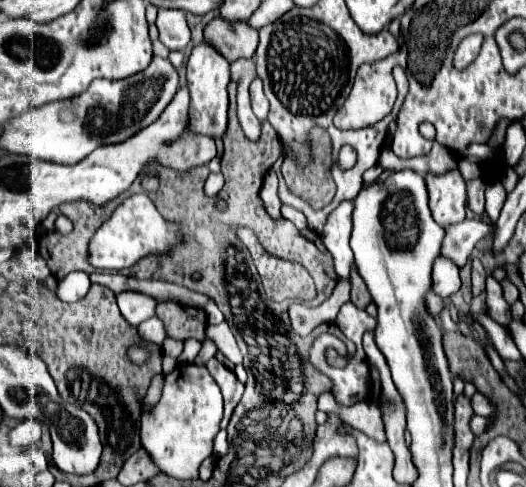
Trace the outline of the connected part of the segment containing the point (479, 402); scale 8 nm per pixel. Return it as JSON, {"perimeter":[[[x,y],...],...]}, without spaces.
{"perimeter":[[[474,393],[474,397],[472,397],[472,407],[474,407],[476,415],[492,417],[492,401],[484,401],[484,397],[480,397],[480,393]]]}

